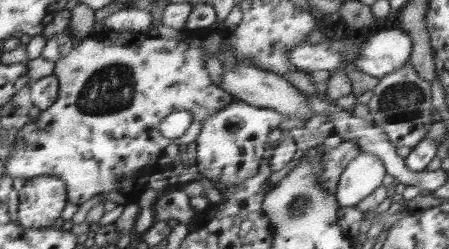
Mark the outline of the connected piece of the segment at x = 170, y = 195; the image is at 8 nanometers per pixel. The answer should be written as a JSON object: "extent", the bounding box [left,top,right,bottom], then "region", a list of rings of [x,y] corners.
{"extent":[155,190,203,225],"region":[[[184,190],[166,191],[155,206],[156,222],[175,219],[186,225],[202,222],[203,215],[194,211],[191,197]]]}

